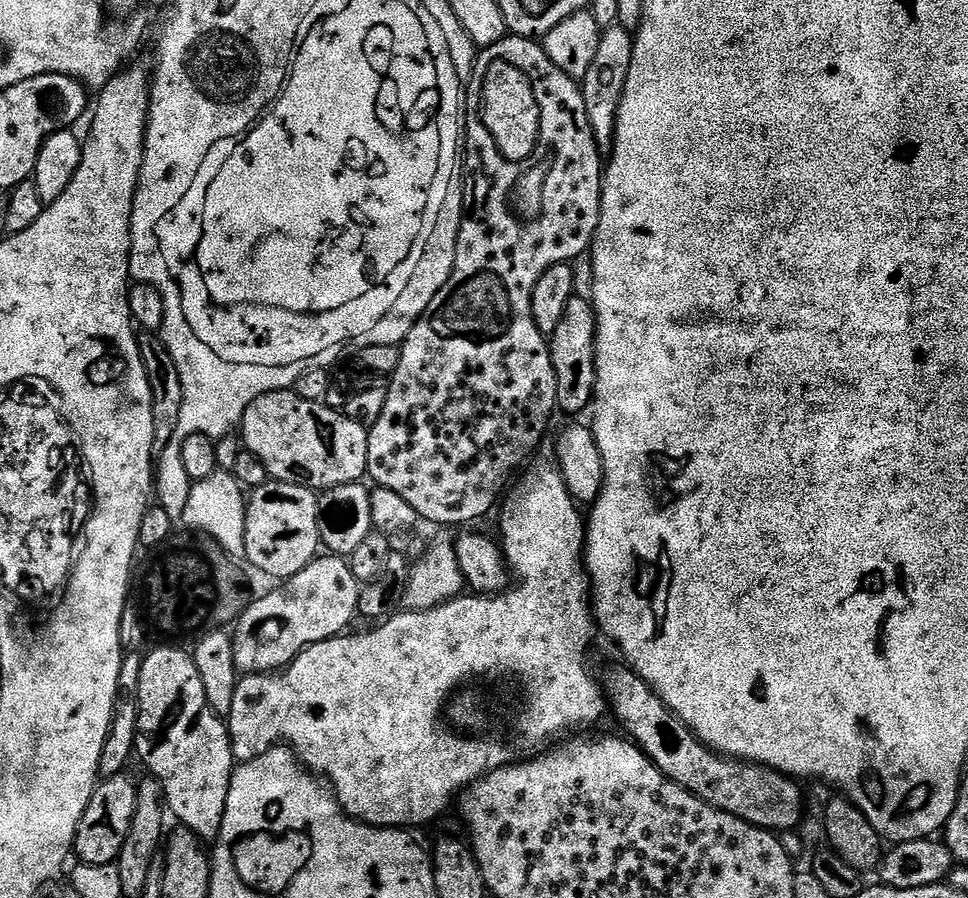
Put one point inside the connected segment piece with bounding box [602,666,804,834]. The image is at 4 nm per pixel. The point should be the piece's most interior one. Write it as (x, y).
(765, 797)

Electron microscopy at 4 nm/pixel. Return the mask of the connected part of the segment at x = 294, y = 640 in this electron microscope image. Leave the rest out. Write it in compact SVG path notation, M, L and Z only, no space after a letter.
M331 554L321 555L307 564L301 572L276 587L280 588L266 593L261 600L253 599L234 625L232 642L237 673L272 674L277 670L287 669L299 652L312 644L341 635L347 629L344 627L352 619L357 619L362 585L354 578L352 565L347 559Z

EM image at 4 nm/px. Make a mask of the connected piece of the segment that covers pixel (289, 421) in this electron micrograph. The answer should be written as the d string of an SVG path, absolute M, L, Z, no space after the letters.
M295 391L267 392L254 398L244 411L242 444L254 453L266 466L269 477L287 484L301 484L303 488L323 490L360 482L368 470L368 428L359 420L351 420L343 411L335 412L324 402L307 400L297 396Z

